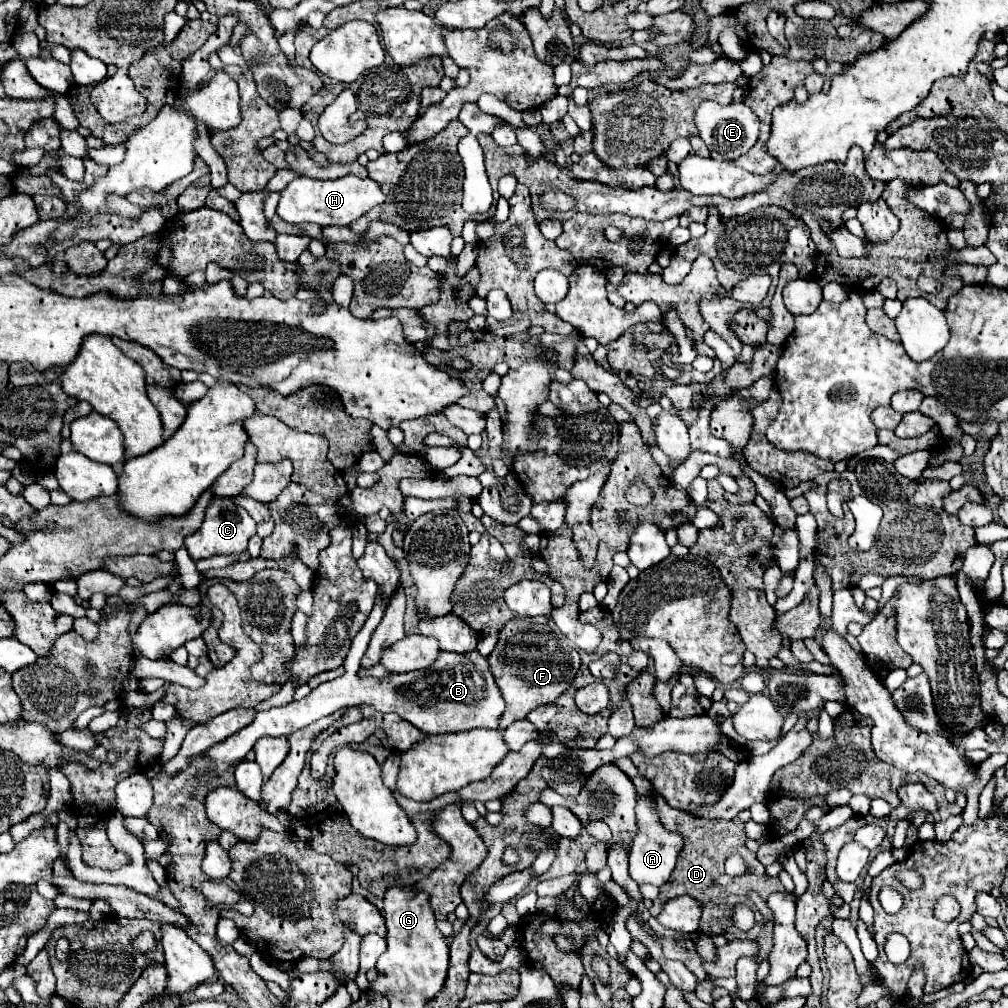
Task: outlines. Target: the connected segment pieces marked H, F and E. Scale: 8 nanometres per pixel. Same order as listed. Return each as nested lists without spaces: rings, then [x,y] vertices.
[[[296,176],[282,192],[276,214],[290,222],[290,224],[302,224],[312,222],[322,228],[326,226],[350,226],[358,216],[368,212],[372,206],[382,204],[384,194],[380,186],[370,178],[358,178],[358,176],[344,176],[338,180],[312,180],[304,176]]]
[[[514,618],[508,620],[500,630],[498,644],[488,656],[488,664],[506,702],[506,710],[498,722],[498,730],[504,730],[514,720],[526,718],[536,706],[554,702],[576,676],[576,670],[580,668],[580,656],[574,648],[564,648],[550,626]]]
[[[704,100],[696,108],[696,128],[698,136],[706,142],[710,156],[714,160],[736,160],[744,152],[748,152],[756,140],[758,140],[758,116],[742,102],[732,102],[732,104],[718,104],[714,100]]]

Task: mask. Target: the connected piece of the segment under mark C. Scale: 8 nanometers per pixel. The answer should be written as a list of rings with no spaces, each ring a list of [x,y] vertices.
[[[212,498],[212,502],[206,508],[202,526],[184,540],[184,546],[190,552],[192,560],[210,558],[216,554],[238,554],[246,550],[248,540],[254,534],[256,534],[256,522],[244,508],[236,506],[232,498]]]

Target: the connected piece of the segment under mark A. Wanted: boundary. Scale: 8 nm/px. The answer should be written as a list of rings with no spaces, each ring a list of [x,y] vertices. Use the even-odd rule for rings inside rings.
[[[638,798],[636,820],[638,820],[638,834],[630,848],[630,876],[634,882],[650,882],[654,886],[662,886],[664,882],[668,882],[674,870],[676,856],[680,854],[684,840],[680,834],[664,830],[664,826],[656,818],[656,804],[652,804],[652,798]]]

